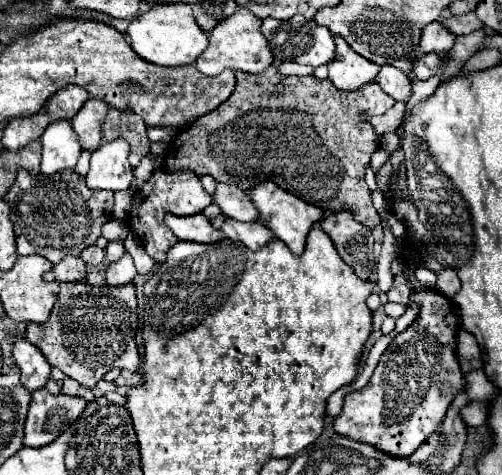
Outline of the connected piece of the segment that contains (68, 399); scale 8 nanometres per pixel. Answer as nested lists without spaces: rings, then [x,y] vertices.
[[[45,388],[33,392],[31,406],[25,420],[23,444],[29,448],[41,448],[51,444],[71,422],[79,418],[87,402],[75,396],[53,396]]]

